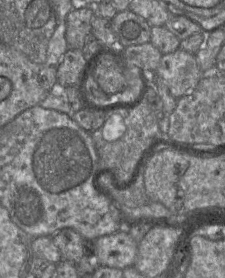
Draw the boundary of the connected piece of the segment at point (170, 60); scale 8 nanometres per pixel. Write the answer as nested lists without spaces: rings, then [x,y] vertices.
[[[178,48],[176,51],[163,54],[154,73],[169,88],[175,98],[191,92],[204,76],[195,54]]]

